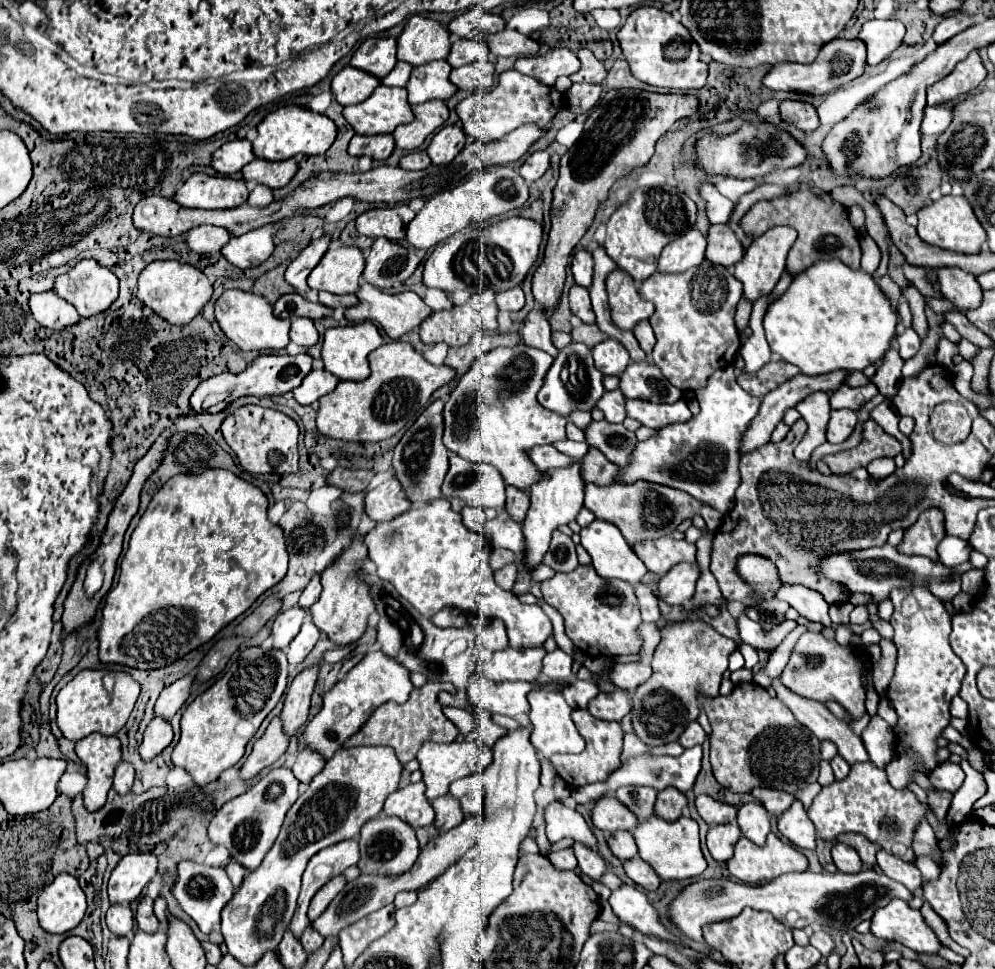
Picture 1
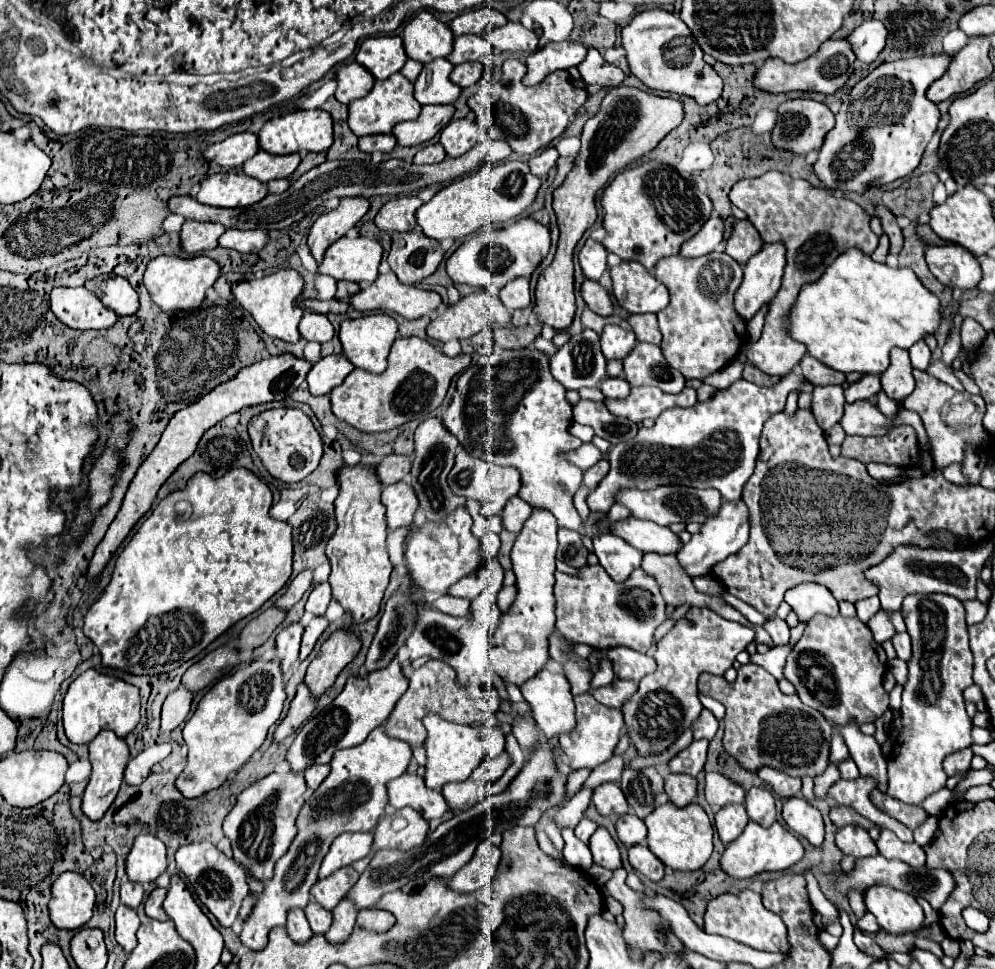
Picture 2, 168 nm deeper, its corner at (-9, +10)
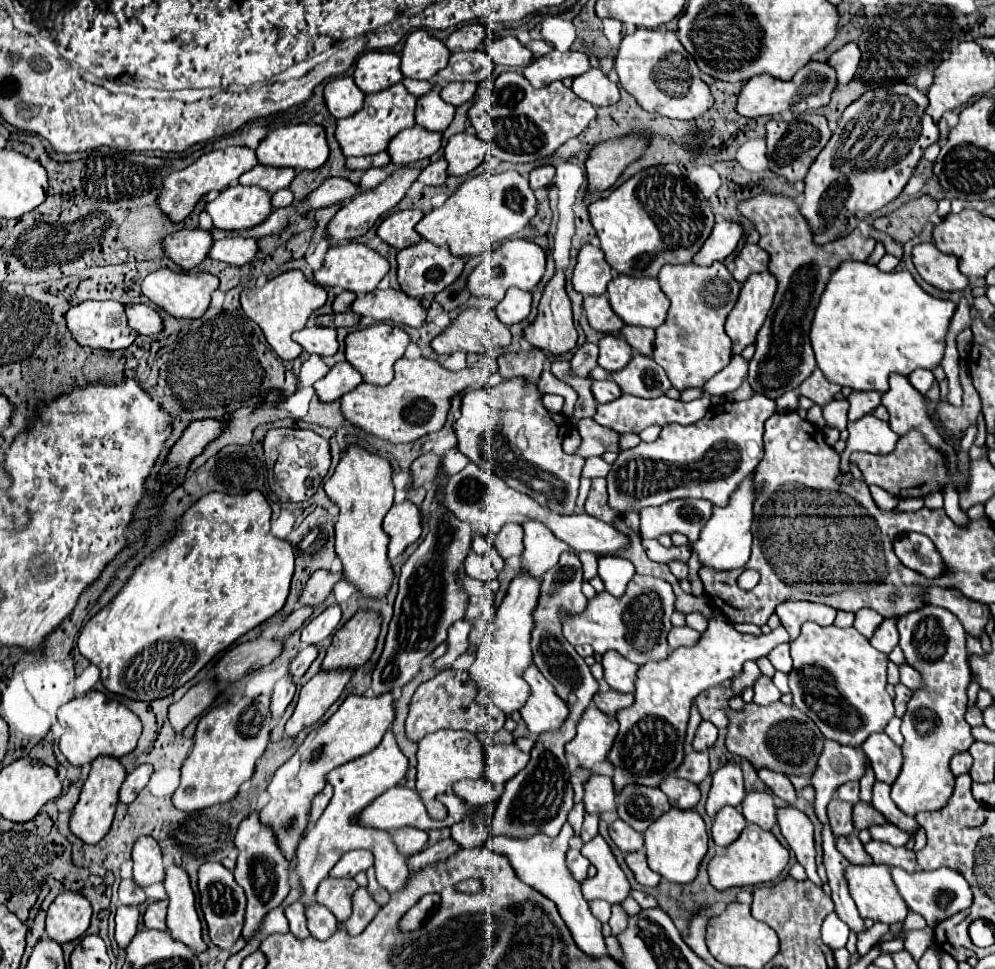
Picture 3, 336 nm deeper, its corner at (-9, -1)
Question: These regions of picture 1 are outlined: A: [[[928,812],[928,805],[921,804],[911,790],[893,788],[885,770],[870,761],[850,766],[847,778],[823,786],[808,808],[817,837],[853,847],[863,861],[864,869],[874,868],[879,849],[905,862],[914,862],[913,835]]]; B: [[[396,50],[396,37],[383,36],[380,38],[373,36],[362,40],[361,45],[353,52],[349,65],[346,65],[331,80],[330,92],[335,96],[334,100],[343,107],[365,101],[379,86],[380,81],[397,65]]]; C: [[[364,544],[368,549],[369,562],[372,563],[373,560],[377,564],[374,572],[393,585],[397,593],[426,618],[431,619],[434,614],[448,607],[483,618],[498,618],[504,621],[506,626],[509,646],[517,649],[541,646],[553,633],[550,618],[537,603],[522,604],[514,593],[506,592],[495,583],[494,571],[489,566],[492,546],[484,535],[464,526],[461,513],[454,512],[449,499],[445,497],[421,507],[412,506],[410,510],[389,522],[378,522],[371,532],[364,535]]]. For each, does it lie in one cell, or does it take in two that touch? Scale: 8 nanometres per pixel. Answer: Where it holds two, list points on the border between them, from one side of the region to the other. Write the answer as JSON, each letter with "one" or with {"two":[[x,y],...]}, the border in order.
{"A":{"two":[[836,840],[844,832],[855,832],[864,835],[880,848]]},"B":{"two":[[349,65],[371,73],[379,81]]},"C":"one"}

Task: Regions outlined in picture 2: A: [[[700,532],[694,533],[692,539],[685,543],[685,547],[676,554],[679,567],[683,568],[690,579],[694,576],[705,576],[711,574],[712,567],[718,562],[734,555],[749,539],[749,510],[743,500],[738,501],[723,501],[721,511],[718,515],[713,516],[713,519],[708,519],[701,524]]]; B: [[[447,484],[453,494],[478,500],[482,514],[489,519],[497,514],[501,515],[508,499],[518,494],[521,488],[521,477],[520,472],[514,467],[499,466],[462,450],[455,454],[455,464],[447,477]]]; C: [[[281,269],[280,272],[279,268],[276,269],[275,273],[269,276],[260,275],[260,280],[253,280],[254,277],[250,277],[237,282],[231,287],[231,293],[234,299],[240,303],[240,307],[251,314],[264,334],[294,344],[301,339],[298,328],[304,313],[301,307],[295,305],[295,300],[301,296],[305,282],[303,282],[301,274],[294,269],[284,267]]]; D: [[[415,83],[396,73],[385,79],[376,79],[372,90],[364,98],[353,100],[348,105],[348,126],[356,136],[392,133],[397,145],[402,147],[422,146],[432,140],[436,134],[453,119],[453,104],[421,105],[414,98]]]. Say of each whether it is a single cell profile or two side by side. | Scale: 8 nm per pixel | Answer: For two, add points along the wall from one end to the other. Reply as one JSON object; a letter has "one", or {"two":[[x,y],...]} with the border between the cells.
{"A":"one","B":"one","C":"one","D":{"two":[[422,105],[414,119],[399,122],[392,129],[392,132]]}}

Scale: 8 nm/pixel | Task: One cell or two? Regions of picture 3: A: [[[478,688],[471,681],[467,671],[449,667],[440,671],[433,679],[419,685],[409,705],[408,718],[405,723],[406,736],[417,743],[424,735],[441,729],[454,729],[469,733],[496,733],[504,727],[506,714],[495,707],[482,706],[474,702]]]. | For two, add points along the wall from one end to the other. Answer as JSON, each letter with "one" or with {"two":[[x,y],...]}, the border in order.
{"A":"one"}

